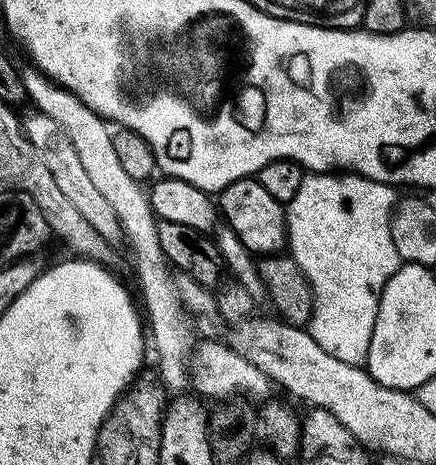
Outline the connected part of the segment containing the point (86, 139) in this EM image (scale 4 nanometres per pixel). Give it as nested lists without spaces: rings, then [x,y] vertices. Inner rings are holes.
[[[28,67],[28,70],[25,68],[22,73],[22,80],[27,100],[29,102],[32,100],[36,104],[33,106],[39,112],[45,113],[50,119],[54,119],[54,123],[58,123],[66,131],[66,135],[70,135],[70,143],[74,143],[74,151],[78,151],[78,159],[82,159],[82,167],[90,174],[90,180],[97,185],[98,192],[110,202],[110,207],[114,207],[114,215],[118,215],[120,226],[124,228],[123,240],[128,241],[129,247],[132,248],[132,257],[136,260],[136,277],[140,280],[140,291],[144,295],[145,306],[143,305],[143,308],[146,310],[147,322],[149,319],[152,323],[152,329],[150,325],[150,341],[151,344],[152,341],[156,344],[156,353],[160,356],[159,380],[169,390],[182,388],[187,383],[188,377],[190,381],[189,366],[187,369],[184,364],[187,361],[189,364],[190,354],[194,349],[192,325],[188,322],[190,314],[184,300],[180,298],[173,270],[170,268],[167,258],[164,257],[162,243],[158,239],[158,227],[156,226],[158,218],[152,212],[152,204],[148,202],[145,186],[141,182],[130,179],[129,173],[122,168],[118,155],[114,151],[113,130],[110,128],[109,122],[105,121],[103,117],[99,117],[90,107],[86,107],[86,103],[82,103],[82,99],[78,99],[76,94],[62,85],[57,85],[55,81],[45,77],[35,67]]]

